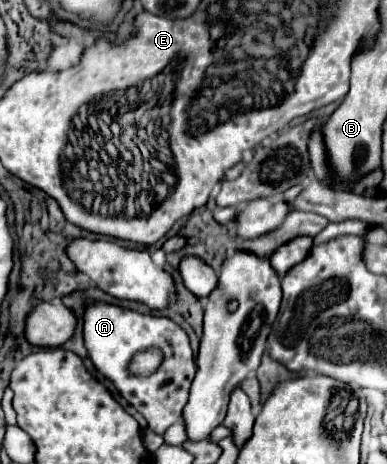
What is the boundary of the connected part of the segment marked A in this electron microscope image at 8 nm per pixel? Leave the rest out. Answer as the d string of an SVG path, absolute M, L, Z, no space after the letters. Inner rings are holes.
M86 301L82 333L88 357L92 359L98 373L102 373L116 385L120 395L148 421L148 429L162 435L170 425L182 419L182 407L188 401L188 391L196 373L196 363L190 347L190 337L178 323L174 323L170 317L122 309L104 301ZM146 347L162 349L164 363L150 377L130 377L126 365L130 363L136 351Z

